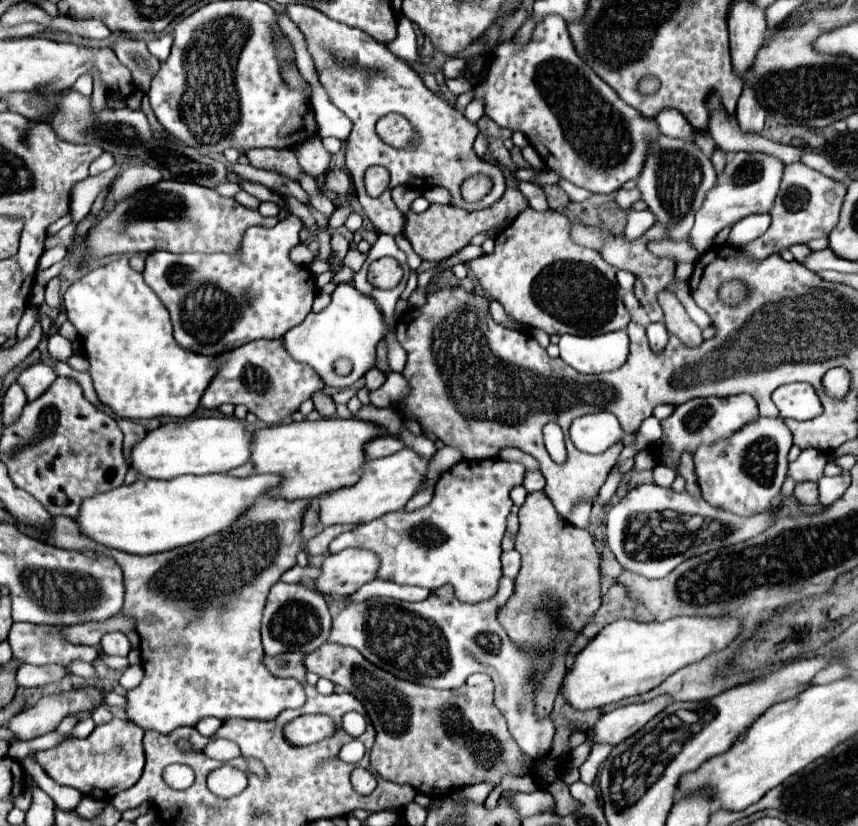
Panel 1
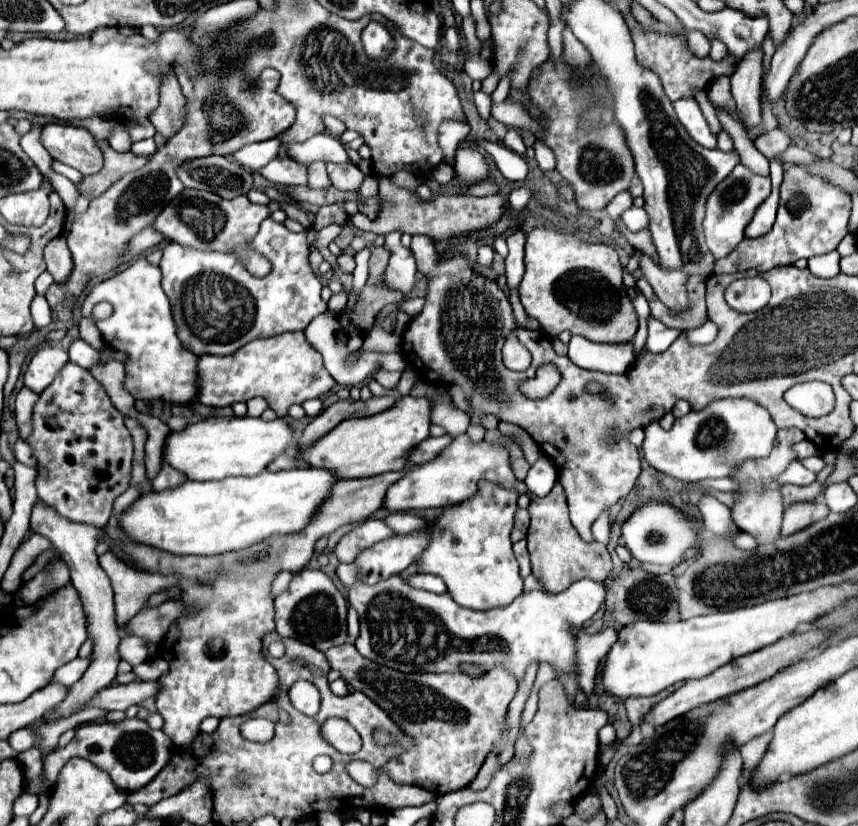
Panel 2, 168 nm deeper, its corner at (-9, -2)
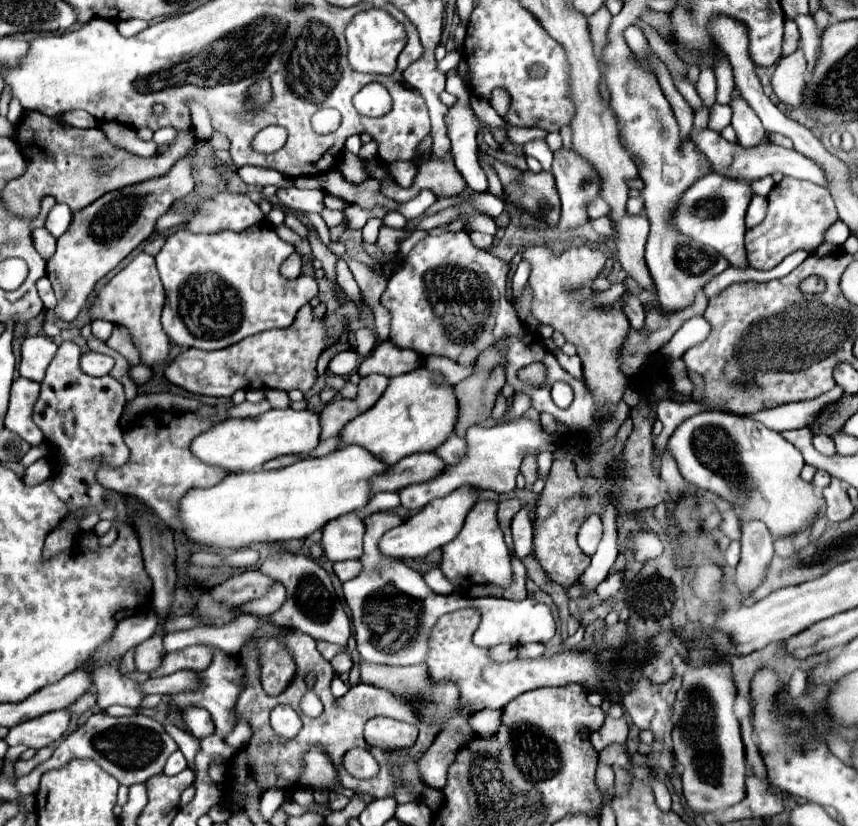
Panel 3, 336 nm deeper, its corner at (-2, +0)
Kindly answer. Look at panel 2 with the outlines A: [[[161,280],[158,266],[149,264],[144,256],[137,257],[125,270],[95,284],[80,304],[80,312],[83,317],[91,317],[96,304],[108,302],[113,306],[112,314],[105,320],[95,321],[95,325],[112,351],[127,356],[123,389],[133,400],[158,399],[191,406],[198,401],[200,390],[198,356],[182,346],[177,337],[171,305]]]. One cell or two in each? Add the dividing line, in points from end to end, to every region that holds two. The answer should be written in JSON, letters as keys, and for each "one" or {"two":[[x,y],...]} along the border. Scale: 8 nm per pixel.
{"A":"one"}

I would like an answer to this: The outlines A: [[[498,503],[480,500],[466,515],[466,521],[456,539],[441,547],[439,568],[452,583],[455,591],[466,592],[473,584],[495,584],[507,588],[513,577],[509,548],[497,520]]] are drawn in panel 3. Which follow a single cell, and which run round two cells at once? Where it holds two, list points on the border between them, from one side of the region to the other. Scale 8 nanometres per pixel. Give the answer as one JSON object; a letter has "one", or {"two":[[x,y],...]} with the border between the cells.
{"A":"one"}

